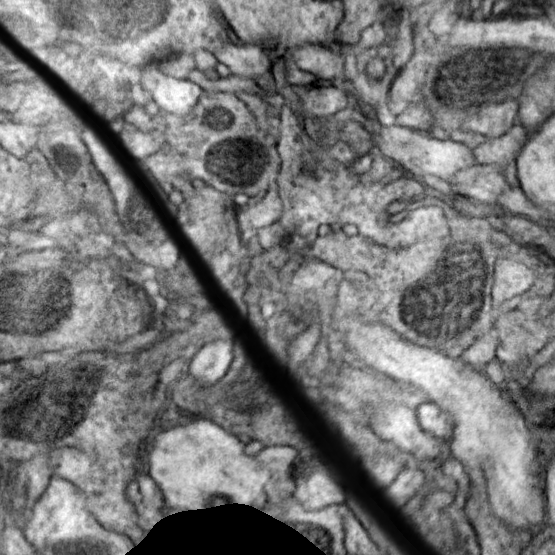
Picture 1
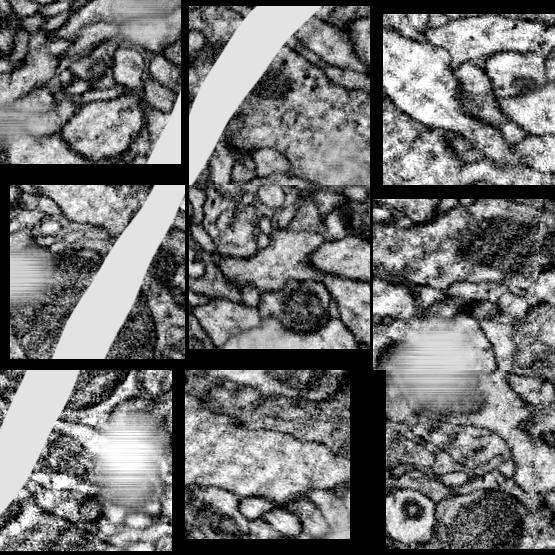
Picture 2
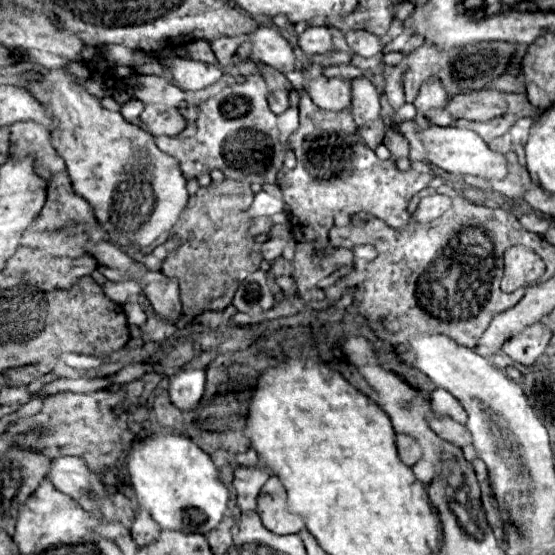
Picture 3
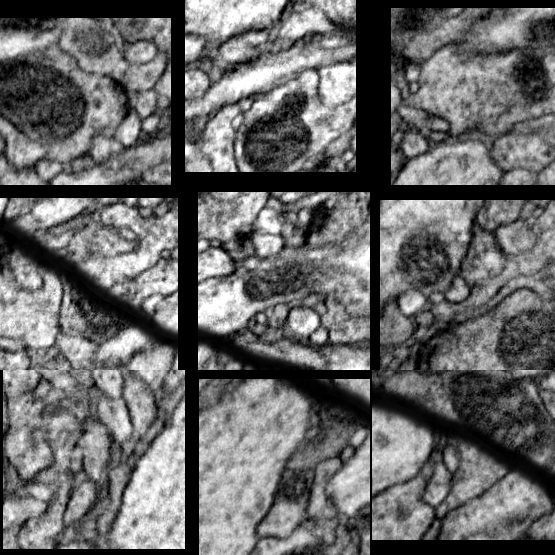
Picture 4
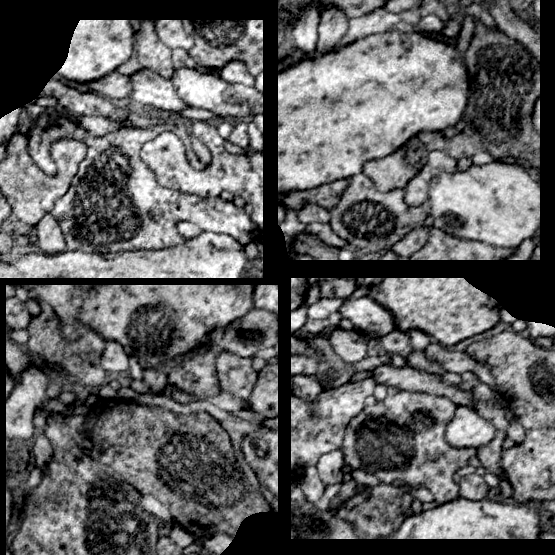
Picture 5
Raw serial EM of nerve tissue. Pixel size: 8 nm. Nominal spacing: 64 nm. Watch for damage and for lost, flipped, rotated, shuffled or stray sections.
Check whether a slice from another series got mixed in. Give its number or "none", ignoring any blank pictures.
2

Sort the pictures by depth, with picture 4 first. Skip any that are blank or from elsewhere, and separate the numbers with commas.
4, 5, 1, 3

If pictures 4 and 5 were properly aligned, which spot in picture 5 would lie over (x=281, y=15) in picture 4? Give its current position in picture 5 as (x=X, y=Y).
(x=458, y=343)

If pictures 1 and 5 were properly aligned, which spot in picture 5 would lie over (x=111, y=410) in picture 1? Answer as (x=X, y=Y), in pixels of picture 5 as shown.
(x=68, y=509)

